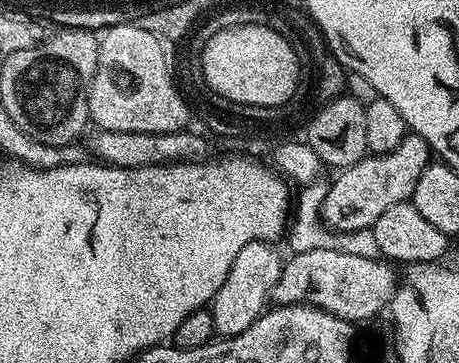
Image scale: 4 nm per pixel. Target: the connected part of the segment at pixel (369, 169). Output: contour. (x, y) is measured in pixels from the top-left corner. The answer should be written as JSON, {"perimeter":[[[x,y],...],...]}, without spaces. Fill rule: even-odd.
{"perimeter":[[[413,132],[407,133],[406,137],[400,140],[400,144],[388,151],[386,154],[367,153],[356,164],[345,167],[342,174],[333,183],[332,181],[326,187],[326,193],[322,195],[322,204],[320,207],[320,217],[326,223],[329,229],[340,234],[351,234],[354,230],[369,230],[374,227],[376,220],[380,220],[381,214],[385,212],[392,204],[397,202],[408,202],[413,199],[416,180],[424,172],[426,166],[431,165],[432,151],[428,143]]]}

